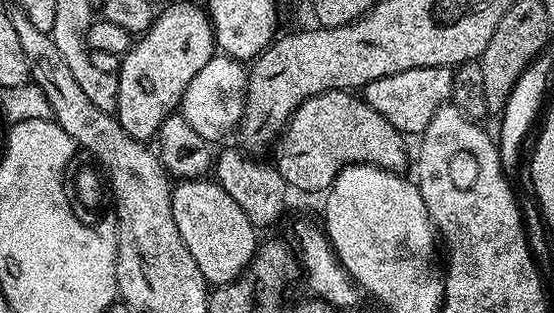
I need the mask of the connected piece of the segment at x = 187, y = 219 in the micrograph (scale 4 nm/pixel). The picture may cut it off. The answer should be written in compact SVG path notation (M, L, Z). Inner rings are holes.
M200 177L178 180L173 185L171 215L175 215L175 227L179 227L179 235L183 235L191 259L199 263L199 271L203 271L203 279L210 286L238 280L257 255L258 226L243 215L243 207L239 207L216 180Z

